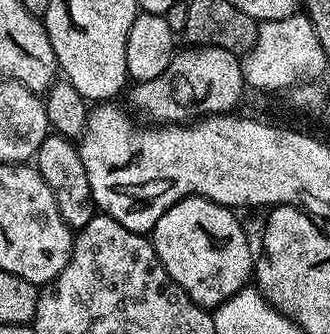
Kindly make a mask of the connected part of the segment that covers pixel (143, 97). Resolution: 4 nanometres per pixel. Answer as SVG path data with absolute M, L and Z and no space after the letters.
M189 45L187 48L177 49L162 76L154 76L154 80L135 83L131 87L132 96L137 104L142 109L149 110L157 118L155 121L160 124L182 124L187 120L199 119L201 116L227 114L237 109L236 101L239 100L240 93L246 90L244 76L240 73L240 64L241 59L235 54L226 52L226 48Z

